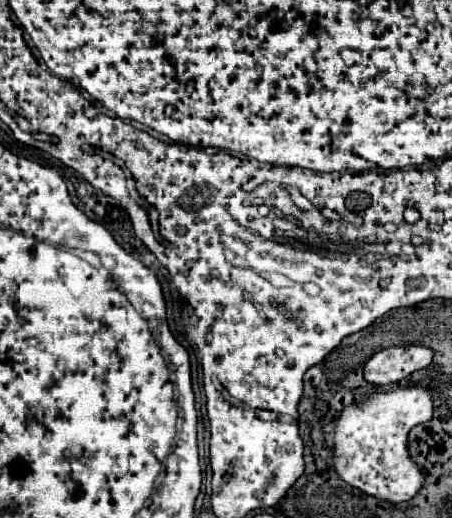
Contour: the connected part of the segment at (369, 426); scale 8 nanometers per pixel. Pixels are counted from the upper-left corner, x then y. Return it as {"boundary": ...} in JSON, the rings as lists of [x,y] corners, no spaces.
{"boundary":[[[399,388],[395,392],[383,392],[369,396],[359,406],[349,406],[337,424],[335,432],[335,458],[337,458],[337,474],[341,474],[341,462],[343,462],[343,480],[351,486],[359,488],[365,494],[371,494],[375,498],[383,498],[389,502],[403,502],[415,496],[415,492],[423,484],[421,470],[411,462],[407,452],[407,434],[415,424],[427,422],[433,414],[433,402],[431,394],[425,388]]]}

